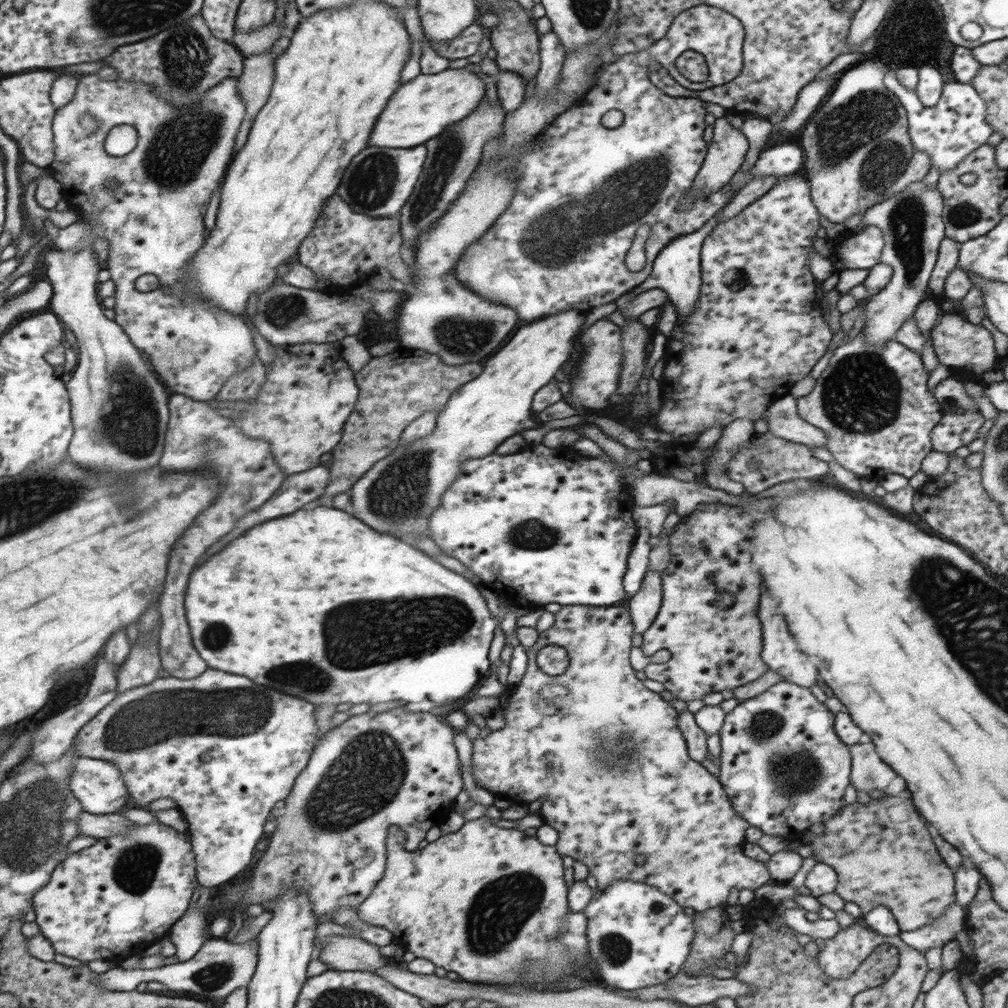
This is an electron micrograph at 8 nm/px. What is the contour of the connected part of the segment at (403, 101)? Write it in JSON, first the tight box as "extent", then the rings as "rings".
{"extent":[372,69,482,148],"rings":[[[445,69],[436,74],[420,73],[395,92],[392,104],[372,136],[372,146],[414,148],[442,134],[451,124],[470,116],[482,104],[482,82],[474,72]]]}

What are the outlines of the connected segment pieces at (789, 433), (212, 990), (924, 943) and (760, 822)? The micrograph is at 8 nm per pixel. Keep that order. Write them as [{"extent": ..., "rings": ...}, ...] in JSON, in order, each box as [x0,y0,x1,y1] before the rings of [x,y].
[{"extent":[764,396,827,449],"rings":[[[784,396],[768,406],[764,415],[769,424],[768,431],[774,436],[807,445],[811,449],[826,447],[827,432],[798,415],[796,399],[793,396]]]},{"extent":[101,938,261,999],"rings":[[[225,938],[206,942],[202,950],[188,962],[164,965],[155,969],[124,969],[117,966],[101,974],[101,985],[107,991],[133,991],[144,982],[162,982],[172,990],[184,990],[199,994],[203,999],[228,998],[239,988],[246,988],[257,973],[261,946],[254,940],[246,944],[234,944]]]},{"extent":[900,902,966,952],"rings":[[[956,902],[936,922],[919,928],[919,931],[902,932],[900,937],[907,946],[920,952],[943,947],[955,940],[956,934],[966,928],[966,918],[966,908]]]},{"extent":[718,681,850,841],"rings":[[[782,681],[754,698],[741,701],[725,716],[719,736],[722,750],[718,780],[740,818],[764,835],[796,841],[796,838],[806,836],[810,826],[826,823],[842,808],[840,798],[850,786],[850,752],[835,731],[835,714],[811,693],[809,687]]]}]

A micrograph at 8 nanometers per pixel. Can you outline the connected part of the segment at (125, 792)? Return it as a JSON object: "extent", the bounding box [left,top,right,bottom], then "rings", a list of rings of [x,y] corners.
{"extent":[71,757,134,814],"rings":[[[80,757],[72,776],[71,790],[90,814],[121,814],[134,804],[130,785],[123,779],[123,772],[115,761]]]}

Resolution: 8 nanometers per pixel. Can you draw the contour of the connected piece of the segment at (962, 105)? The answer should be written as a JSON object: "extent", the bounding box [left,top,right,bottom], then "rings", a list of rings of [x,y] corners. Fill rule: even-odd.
{"extent":[884,72,994,172],"rings":[[[888,72],[888,80],[884,80],[884,84],[887,84],[887,87],[895,92],[895,95],[903,103],[903,107],[907,109],[907,120],[911,123],[911,137],[916,150],[930,155],[932,167],[938,168],[940,172],[953,169],[965,156],[976,150],[978,146],[982,146],[990,138],[994,128],[987,121],[987,103],[972,84],[962,83],[958,80],[946,82],[937,105],[928,107],[919,100],[919,96],[914,90],[900,84],[894,76],[896,76],[894,72]]]}

